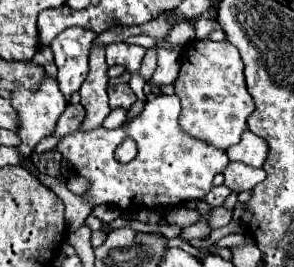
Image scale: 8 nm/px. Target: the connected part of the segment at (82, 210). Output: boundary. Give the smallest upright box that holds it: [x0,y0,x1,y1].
[38,174,92,232]

